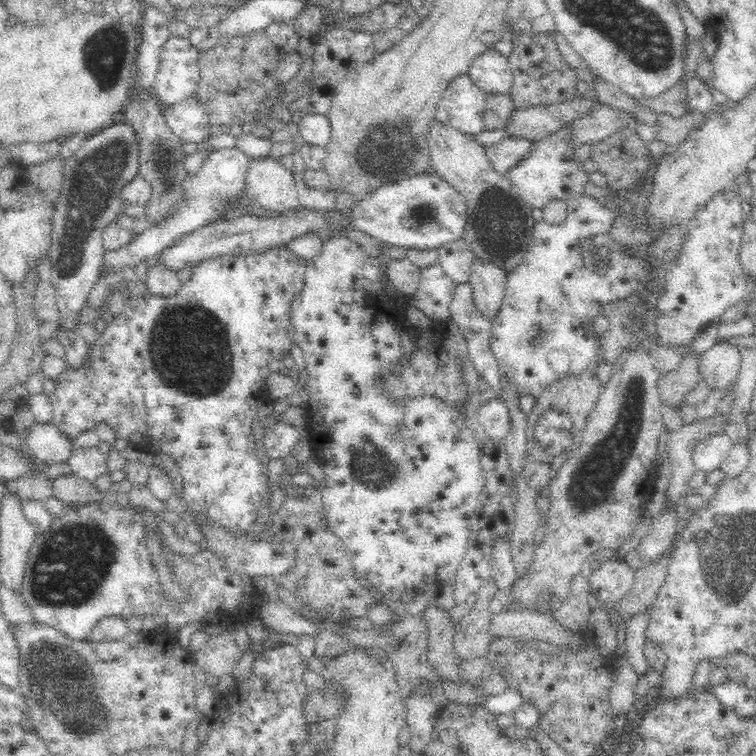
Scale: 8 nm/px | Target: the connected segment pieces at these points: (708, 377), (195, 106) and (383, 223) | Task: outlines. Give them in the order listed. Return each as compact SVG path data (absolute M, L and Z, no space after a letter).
M726 339L712 345L699 356L699 375L713 389L728 389L741 370L740 343Z
M195 97L187 98L181 103L165 107L162 114L170 131L183 143L200 146L214 135L207 111Z
M424 172L400 178L392 184L380 185L363 200L357 201L353 208L353 226L364 231L367 237L378 243L386 242L406 248L440 248L443 244L462 239L467 225L469 205L457 188L439 174Z

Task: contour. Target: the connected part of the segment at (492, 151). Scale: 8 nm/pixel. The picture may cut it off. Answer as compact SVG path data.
M514 135L503 138L498 144L487 147L490 163L498 172L505 174L524 158L528 158L535 142L536 140Z

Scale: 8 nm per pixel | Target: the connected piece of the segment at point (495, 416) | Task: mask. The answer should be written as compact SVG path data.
M490 399L480 403L478 422L475 426L480 434L488 434L492 438L505 438L509 428L508 410L500 399Z

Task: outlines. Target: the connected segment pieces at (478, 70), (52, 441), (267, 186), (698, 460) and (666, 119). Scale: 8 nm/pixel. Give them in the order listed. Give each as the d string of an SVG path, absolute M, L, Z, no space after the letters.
M494 48L478 55L470 65L469 75L487 94L509 95L514 82L510 61Z
M36 423L25 444L34 460L48 466L66 463L76 448L74 440L51 423Z
M271 157L248 162L245 195L253 206L262 206L279 214L301 206L292 169L287 169L281 161Z
M723 432L702 439L696 444L693 452L696 466L701 472L706 473L720 469L722 462L728 456L730 444L732 444L731 438Z
M698 110L693 115L682 115L681 117L668 114L667 112L654 113L654 128L655 139L664 142L668 149L673 149L688 132L692 126L700 124L704 114L701 114Z

